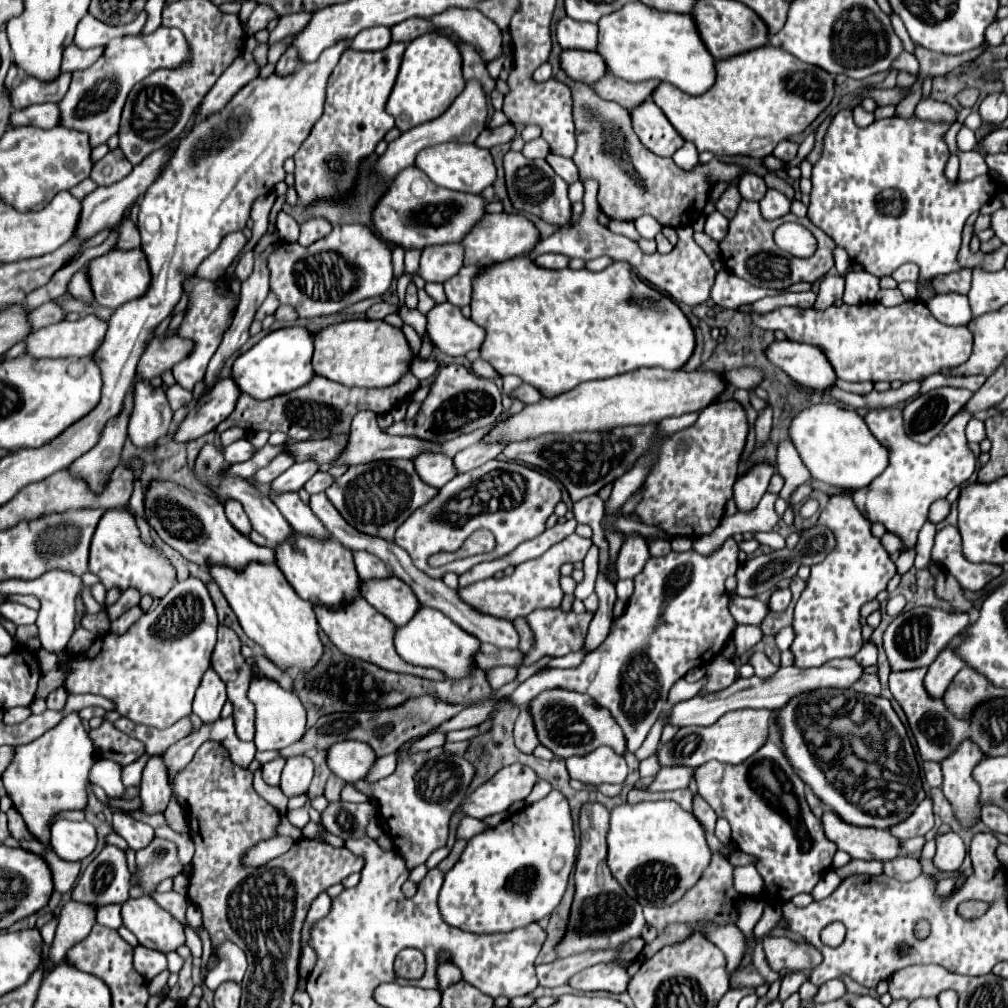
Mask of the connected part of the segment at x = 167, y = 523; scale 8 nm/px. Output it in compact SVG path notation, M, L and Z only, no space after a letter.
M154 480L144 498L146 520L160 538L178 550L190 562L200 566L226 566L242 572L250 562L276 564L276 552L270 546L258 546L238 532L224 514L224 506L206 494L196 494L166 480Z

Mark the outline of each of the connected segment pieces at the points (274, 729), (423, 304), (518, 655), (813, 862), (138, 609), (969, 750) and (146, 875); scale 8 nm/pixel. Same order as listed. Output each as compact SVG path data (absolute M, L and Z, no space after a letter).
M252 666L252 678L248 688L248 700L256 708L256 738L254 744L258 750L280 750L296 740L300 740L306 732L306 710L296 694L286 692L274 678L262 674L256 666Z
M419 289L417 296L418 296L418 310L420 310L422 314L428 314L428 312L430 312L430 310L434 308L434 304L436 304L436 302L434 302L434 300L432 300L432 298L430 298L430 296L426 294L426 290L424 289Z
M482 644L482 652L478 652L478 668L480 668L480 660L482 662L482 668L490 670L494 666L522 666L524 664L524 654L520 650L500 650L500 648L494 648L490 644Z
M768 740L754 756L744 760L742 764L722 764L722 762L706 762L694 772L700 796L714 808L720 818L726 818L732 826L732 840L742 852L754 854L758 858L756 868L766 884L766 896L782 904L782 900L790 900L800 892L810 892L818 880L824 876L824 870L832 866L832 858L836 854L836 844L826 838L822 830L820 818L816 818L806 802L804 782L794 774L792 764L788 764L786 754L782 752L776 740Z
M134 606L134 608L130 608L130 610L126 610L120 618L116 618L116 620L112 620L112 624L110 624L110 630L112 632L116 632L116 634L124 634L140 616L144 614L144 610L142 610L142 606Z
M966 738L956 746L954 752L950 752L940 762L944 774L942 792L952 802L958 820L966 826L974 824L980 818L978 784L974 784L970 772L974 770L974 764L978 764L982 756L984 754L980 752L980 746Z
M154 838L146 848L136 852L136 882L130 886L130 898L152 896L164 878L178 876L182 868L176 846L164 838Z

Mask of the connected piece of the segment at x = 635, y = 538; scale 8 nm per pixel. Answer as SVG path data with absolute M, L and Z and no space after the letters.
M630 532L620 548L618 560L616 560L616 572L618 578L634 578L638 572L642 572L646 560L650 558L648 554L648 544L642 534Z

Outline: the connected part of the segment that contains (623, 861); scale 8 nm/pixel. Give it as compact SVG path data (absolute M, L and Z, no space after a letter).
M676 802L622 804L610 814L608 866L626 894L642 906L670 906L678 902L702 878L710 858L712 850L700 820Z

